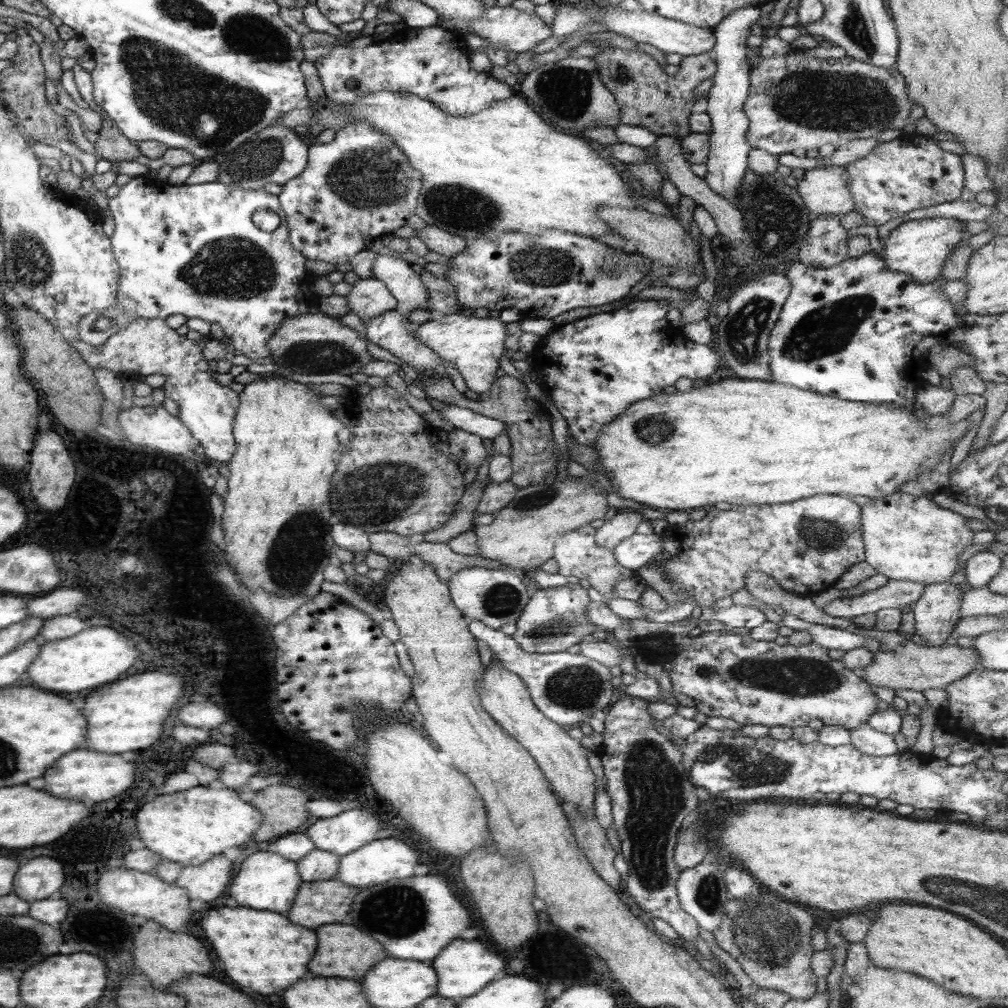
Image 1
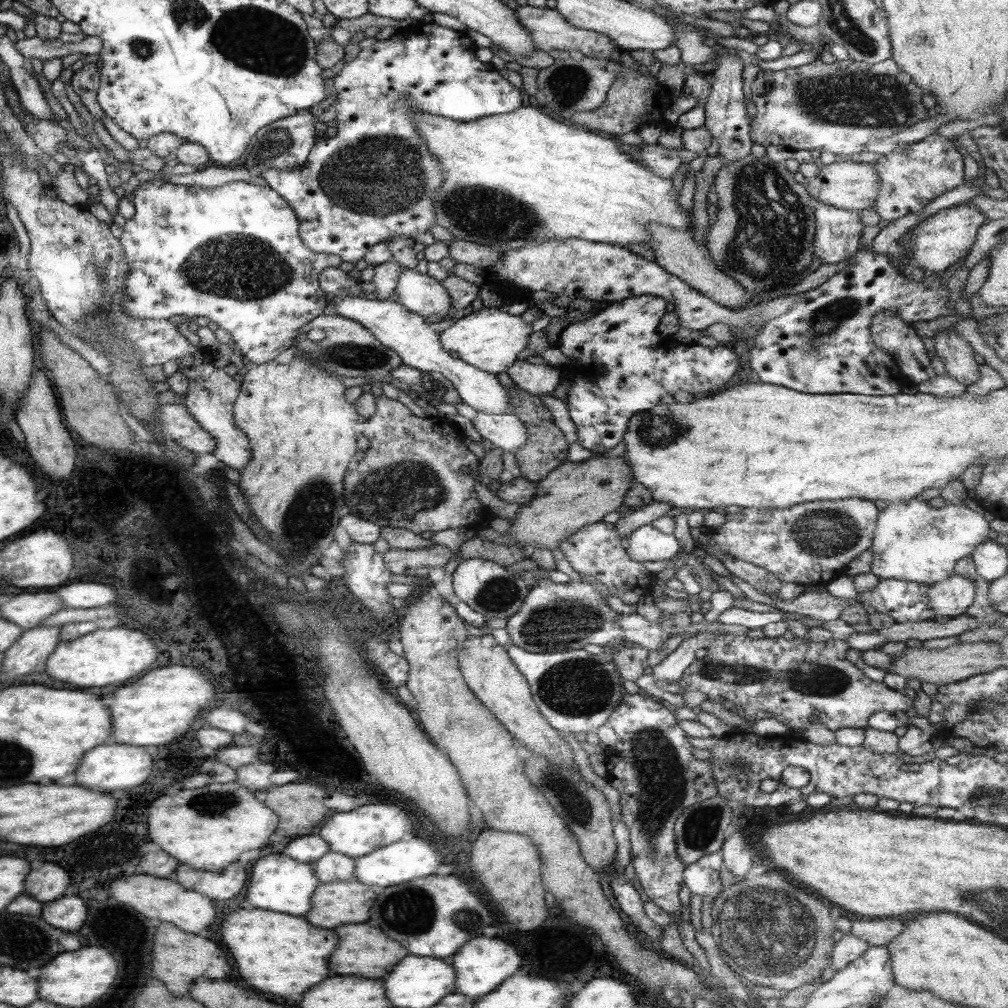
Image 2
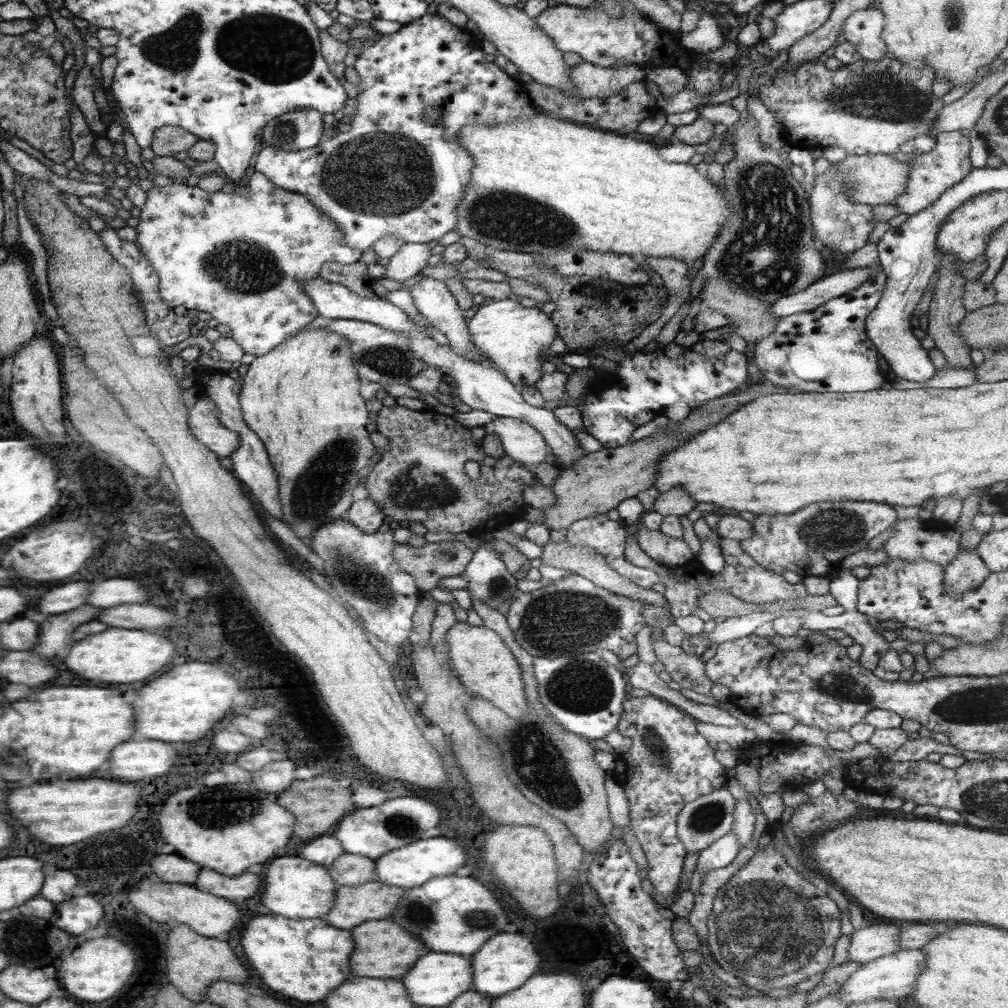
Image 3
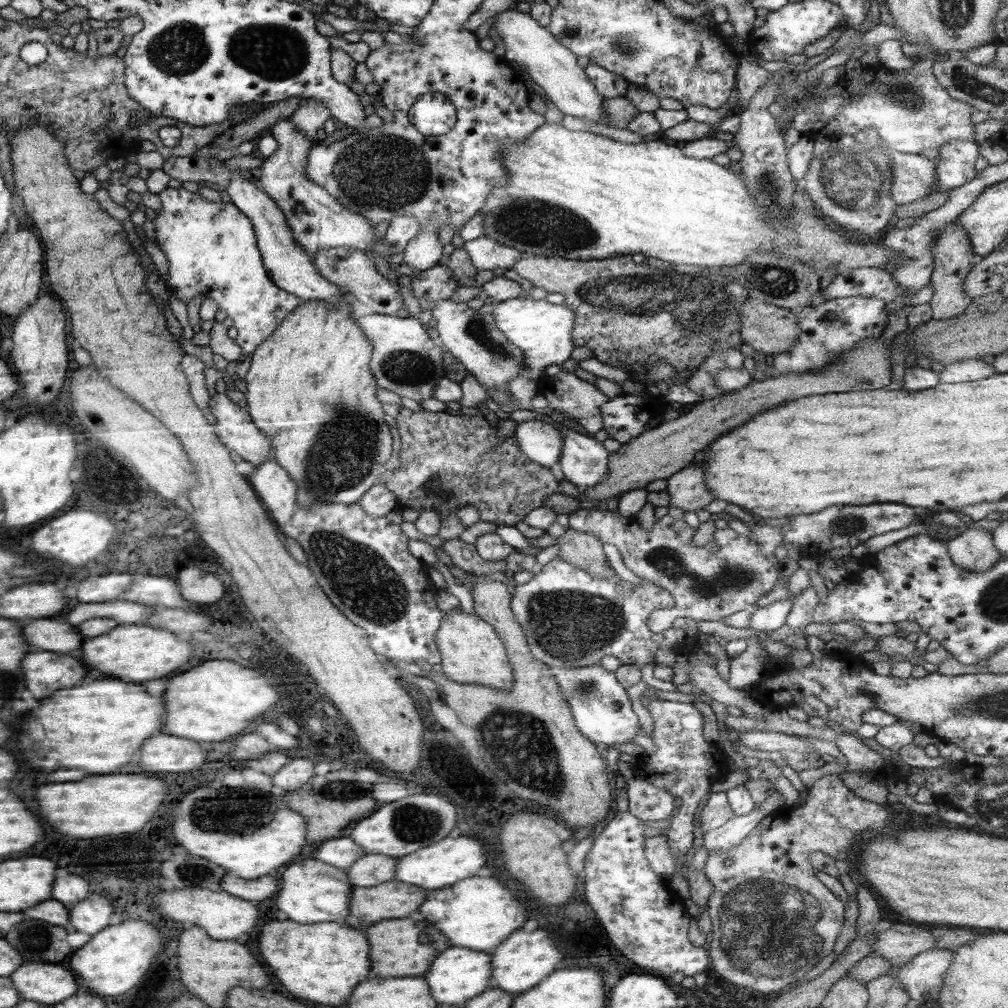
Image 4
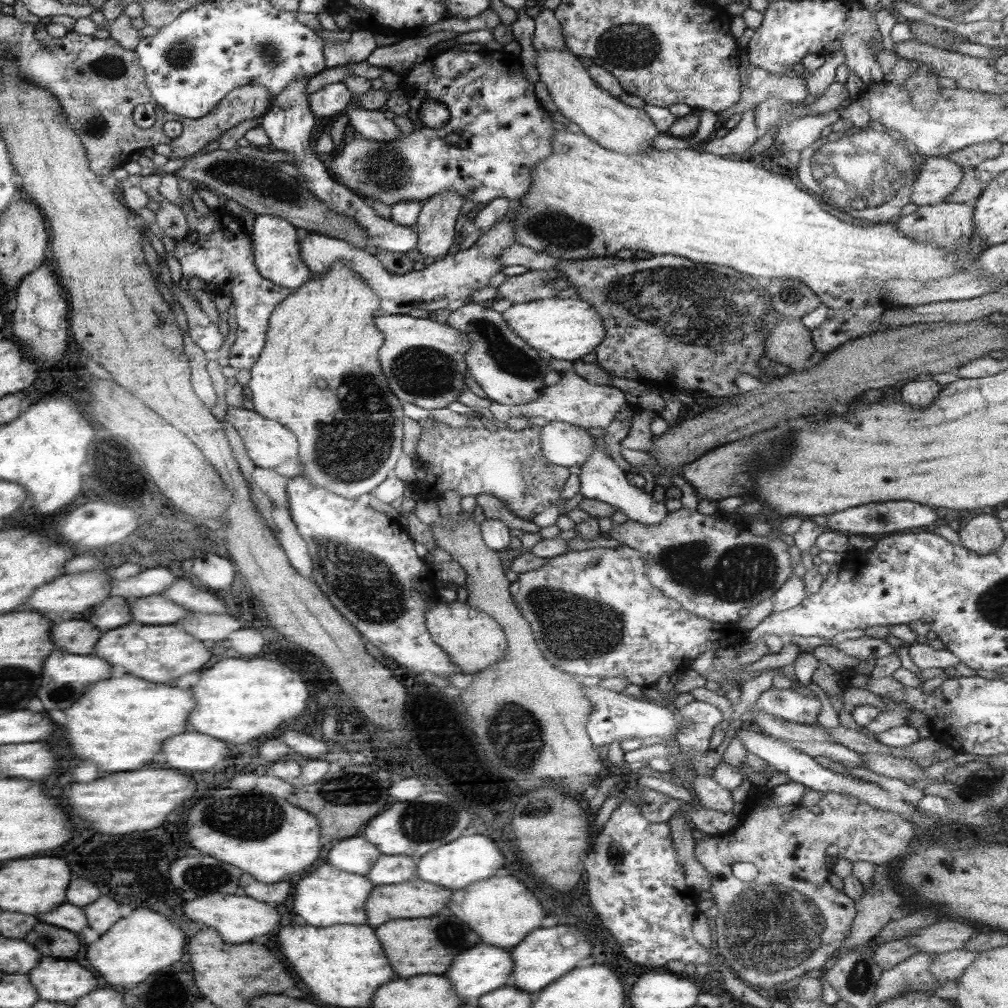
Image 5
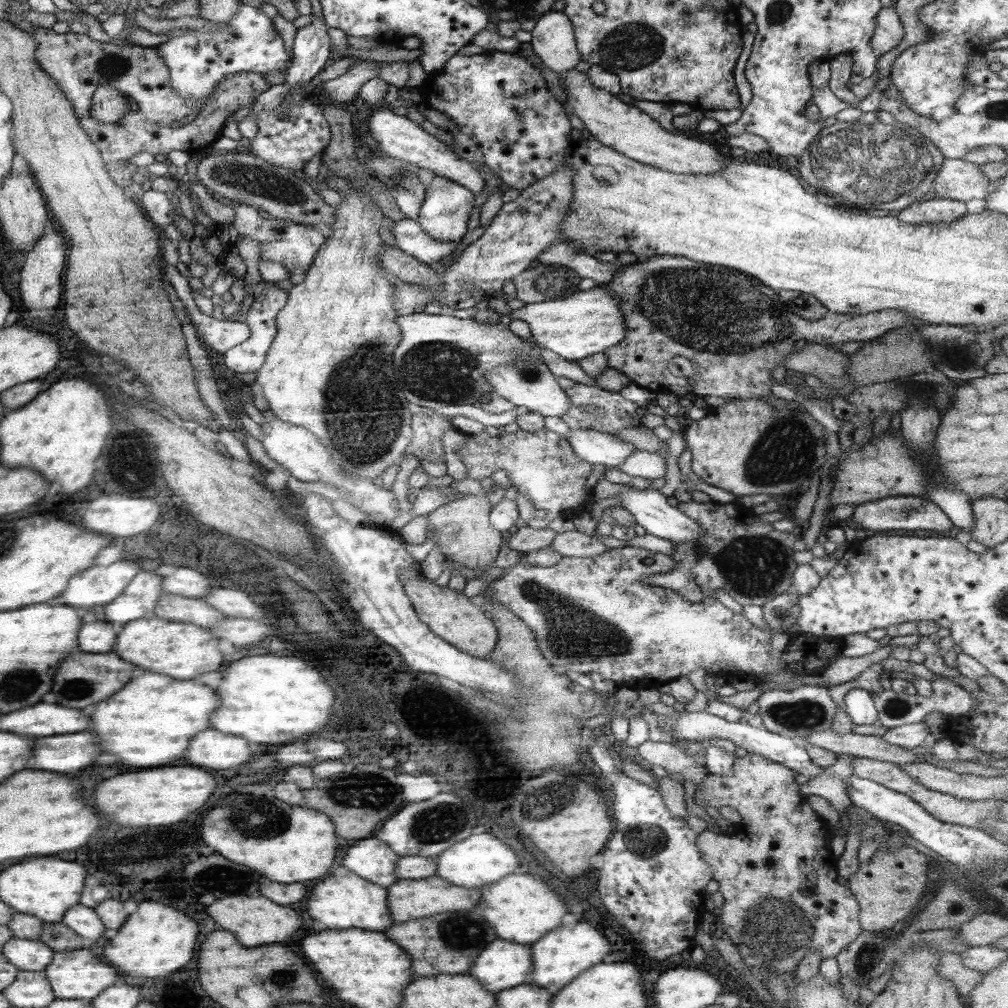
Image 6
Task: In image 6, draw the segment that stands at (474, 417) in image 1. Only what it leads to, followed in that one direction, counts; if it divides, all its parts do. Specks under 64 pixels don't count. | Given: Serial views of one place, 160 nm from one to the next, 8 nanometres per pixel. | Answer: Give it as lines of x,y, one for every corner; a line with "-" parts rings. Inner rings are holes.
593,429
570,430
567,441
573,453
591,465
604,464
616,466
622,464
635,451
635,446
614,434

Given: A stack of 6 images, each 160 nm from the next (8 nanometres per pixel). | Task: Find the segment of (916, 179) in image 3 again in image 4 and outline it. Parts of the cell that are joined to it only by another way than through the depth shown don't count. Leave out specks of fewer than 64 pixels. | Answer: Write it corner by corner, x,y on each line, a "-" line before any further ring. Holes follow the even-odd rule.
951,140
939,148
940,157
936,165
937,181
933,192
952,190
970,182
976,175
976,159
979,145
971,140

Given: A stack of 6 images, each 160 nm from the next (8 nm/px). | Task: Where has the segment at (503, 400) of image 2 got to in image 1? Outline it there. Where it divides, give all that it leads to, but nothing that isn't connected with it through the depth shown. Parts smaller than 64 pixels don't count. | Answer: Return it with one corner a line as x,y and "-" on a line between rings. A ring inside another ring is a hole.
390,310
364,323
368,341
378,345
390,354
400,358
415,370
427,370
443,366
442,358
418,338
414,338
416,323
408,321
408,316

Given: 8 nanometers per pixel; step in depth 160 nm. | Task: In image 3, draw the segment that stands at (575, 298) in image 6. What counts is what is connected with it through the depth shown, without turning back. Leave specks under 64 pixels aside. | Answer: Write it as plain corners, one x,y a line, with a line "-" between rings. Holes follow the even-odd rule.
498,300
487,306
476,307
475,316
467,320
470,340
474,348
493,362
494,368
506,375
517,387
534,385
541,377
540,366
547,360
542,358
542,351
550,353
550,346
556,336
557,326
552,316
544,314
540,305
526,308
516,300

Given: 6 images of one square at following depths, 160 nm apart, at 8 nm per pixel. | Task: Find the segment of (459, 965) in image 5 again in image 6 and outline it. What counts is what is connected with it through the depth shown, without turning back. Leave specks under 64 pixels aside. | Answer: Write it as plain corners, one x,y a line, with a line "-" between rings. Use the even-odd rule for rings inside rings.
494,940
478,954
468,974
494,993
530,984
533,975
531,946

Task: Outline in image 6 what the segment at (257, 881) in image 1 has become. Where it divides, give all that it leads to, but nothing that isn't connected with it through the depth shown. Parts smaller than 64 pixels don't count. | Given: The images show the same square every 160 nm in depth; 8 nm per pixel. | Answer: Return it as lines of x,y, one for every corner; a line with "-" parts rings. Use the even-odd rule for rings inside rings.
333,864
330,876
318,882
308,898
308,914
326,924
332,930
348,930
348,928
362,928
362,930
378,930
384,932
394,924
388,911
388,893
383,886
378,886
346,868

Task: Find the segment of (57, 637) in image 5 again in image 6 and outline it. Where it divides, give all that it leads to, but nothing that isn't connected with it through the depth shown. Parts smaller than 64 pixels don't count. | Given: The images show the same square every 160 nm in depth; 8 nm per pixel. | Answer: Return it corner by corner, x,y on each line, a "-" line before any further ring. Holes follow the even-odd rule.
108,622
84,624
82,626
82,638
78,638
78,642
82,642
80,650
92,652
92,654
112,652
114,644
116,644
116,636
118,636
118,630

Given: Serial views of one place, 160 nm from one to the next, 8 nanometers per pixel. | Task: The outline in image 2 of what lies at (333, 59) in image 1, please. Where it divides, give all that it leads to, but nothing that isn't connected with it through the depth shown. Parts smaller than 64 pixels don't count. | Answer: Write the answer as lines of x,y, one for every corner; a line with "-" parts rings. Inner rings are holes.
418,22
410,28
399,30
387,39
381,41
376,40
374,44
361,50
358,57
353,59
350,63
346,63
340,73
334,77
334,80
330,79
329,89
332,94
336,94
335,102
336,114
338,114
336,119
338,121
338,132
334,137
324,136
317,140
315,142
313,152
310,153
308,160
304,165
296,169
282,170
262,168
260,176
254,176
249,173
248,169
231,169
230,166
203,166
199,167
194,173
189,174
175,175
173,172
168,172
169,175
167,177
164,173
159,174
158,177
158,173
152,172
151,170
143,170
142,172
135,173
135,176
141,182
149,182
150,180
162,178
163,176
162,179
167,182
174,182
174,184
184,186
198,186
200,188
216,188
217,186
224,186
224,184
236,181
246,181
256,185
269,186
272,190
281,194
282,198
285,198
286,202
289,202
293,206
293,209
297,211
298,218
301,219
301,237
304,239
305,245
309,247
310,250
313,250
315,253
335,254
342,257
343,261
356,263
358,260
362,260
364,255
368,252
368,249
372,248
375,244
387,243
392,238
398,238
398,236
414,239
421,234
428,233
430,226
437,224
434,214
433,200
435,192
437,192
437,190
442,186
445,176
442,172
441,166
439,165
439,160
431,157
431,152
427,149
426,143
419,135
419,130
415,125
415,114
417,114
417,112
426,112
428,114
434,114
444,118
451,118
452,120
468,122
474,119
496,116
498,114
510,114
511,112
518,110
522,104
524,104
524,92
522,89
510,84
508,80
505,80
502,77
502,74
500,74
500,70
495,69
491,63
481,62
476,57
475,52
477,49
478,47
466,32
446,28
434,22

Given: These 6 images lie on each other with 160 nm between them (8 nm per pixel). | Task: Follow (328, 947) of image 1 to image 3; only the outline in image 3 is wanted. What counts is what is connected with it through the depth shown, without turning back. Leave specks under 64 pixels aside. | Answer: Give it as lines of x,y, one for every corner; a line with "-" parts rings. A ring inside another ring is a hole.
376,920
376,922
366,921
356,928
350,930
356,942
356,950
352,954
352,974
356,976
368,976
368,978
400,978
406,974
414,962
422,956
428,954
426,946
418,942
414,936
410,938
408,930
400,928
392,920

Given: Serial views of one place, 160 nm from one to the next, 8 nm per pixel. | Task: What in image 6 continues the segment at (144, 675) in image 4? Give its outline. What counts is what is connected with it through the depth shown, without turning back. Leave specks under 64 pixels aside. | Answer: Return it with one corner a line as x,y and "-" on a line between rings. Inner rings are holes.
156,616
128,622
122,634
118,634
118,646
114,646
114,652
144,670
168,674
178,680
190,680
204,672
214,672
224,662
224,656
218,650
218,640
208,630

